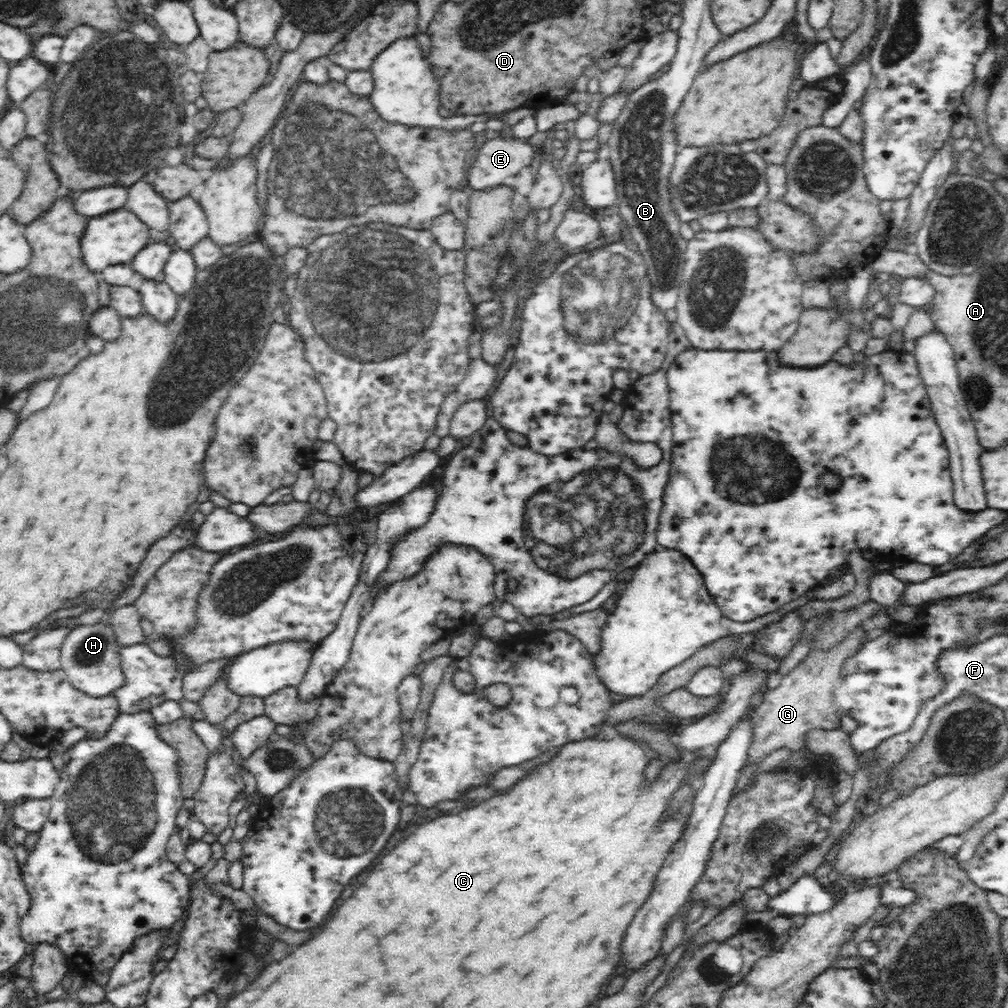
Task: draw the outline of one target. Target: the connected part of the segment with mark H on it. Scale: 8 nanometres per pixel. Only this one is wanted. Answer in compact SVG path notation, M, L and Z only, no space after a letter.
M109 620L80 624L69 630L60 647L61 669L68 675L73 688L89 696L102 697L114 693L125 683L120 662L120 645L114 626Z

